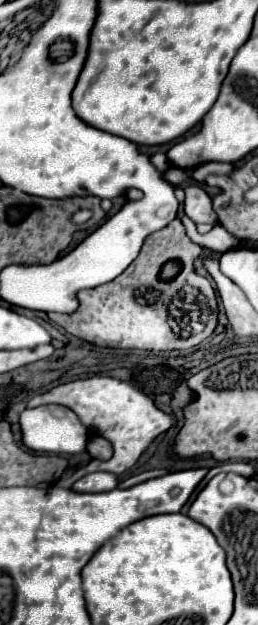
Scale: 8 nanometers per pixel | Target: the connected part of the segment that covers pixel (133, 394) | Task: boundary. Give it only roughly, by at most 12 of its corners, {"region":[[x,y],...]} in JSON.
{"region":[[114,377],[76,379],[28,401],[58,403],[114,447],[56,485],[130,469],[174,425]]}

